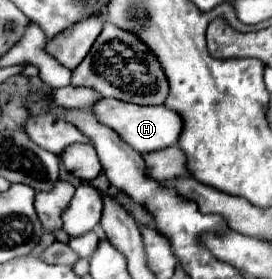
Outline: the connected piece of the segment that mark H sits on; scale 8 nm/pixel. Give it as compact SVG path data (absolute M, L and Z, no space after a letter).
M101 97L93 105L93 111L101 119L101 123L115 129L119 137L123 137L123 141L127 141L139 153L153 153L153 151L177 145L177 137L181 135L181 117L177 117L177 113L173 113L173 109L167 109L165 105L143 107L143 105L125 103L119 99Z

